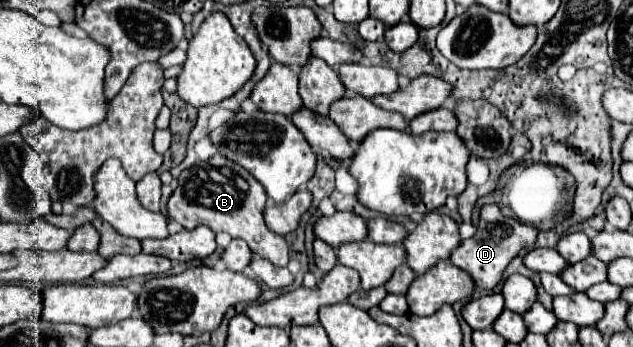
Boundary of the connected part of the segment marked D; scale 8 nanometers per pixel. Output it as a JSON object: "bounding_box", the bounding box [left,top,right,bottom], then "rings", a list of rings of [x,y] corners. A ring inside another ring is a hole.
{"bounding_box":[449,205,537,289],"rings":[[[483,205],[481,213],[479,213],[477,233],[471,239],[461,241],[461,247],[457,247],[457,251],[453,251],[449,261],[455,267],[461,267],[463,271],[469,271],[475,287],[493,289],[501,281],[501,275],[503,275],[507,263],[521,249],[533,247],[535,245],[535,237],[537,237],[537,229],[535,227],[525,225],[525,223],[521,223],[517,219],[503,217],[497,205]]]}

